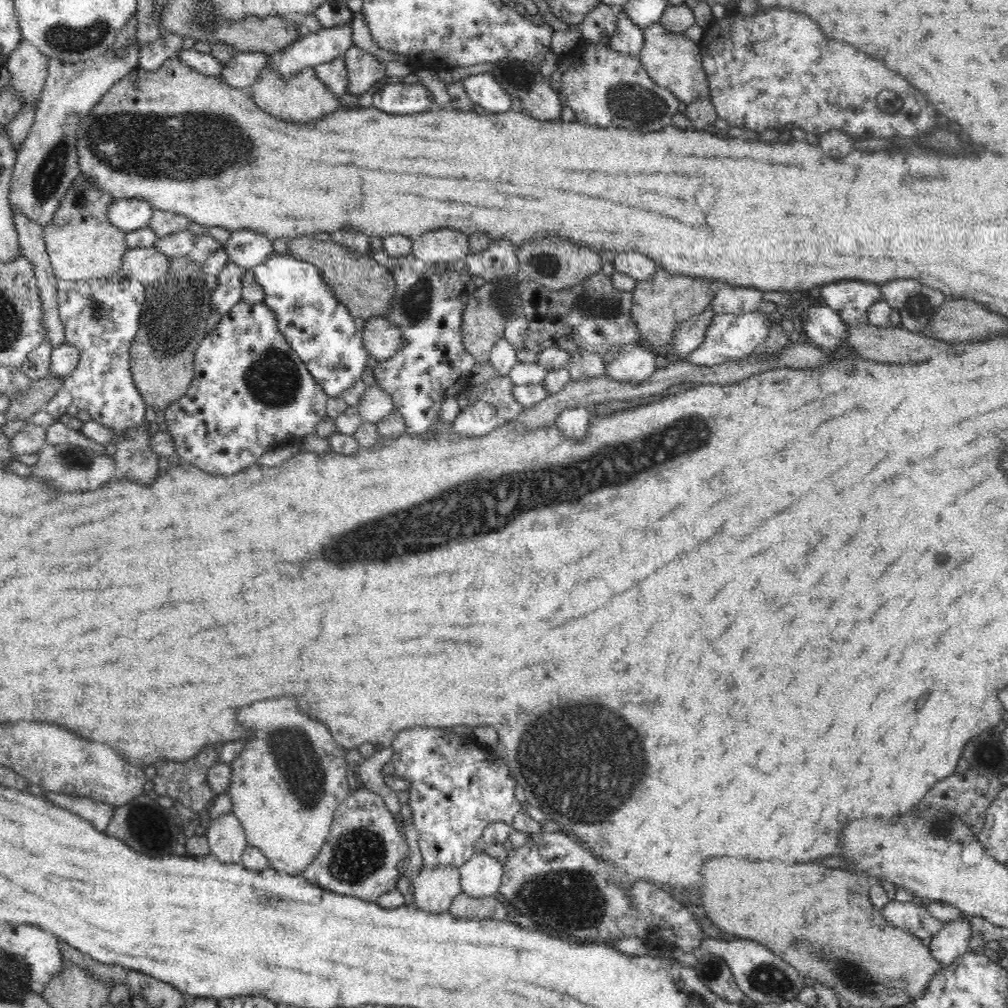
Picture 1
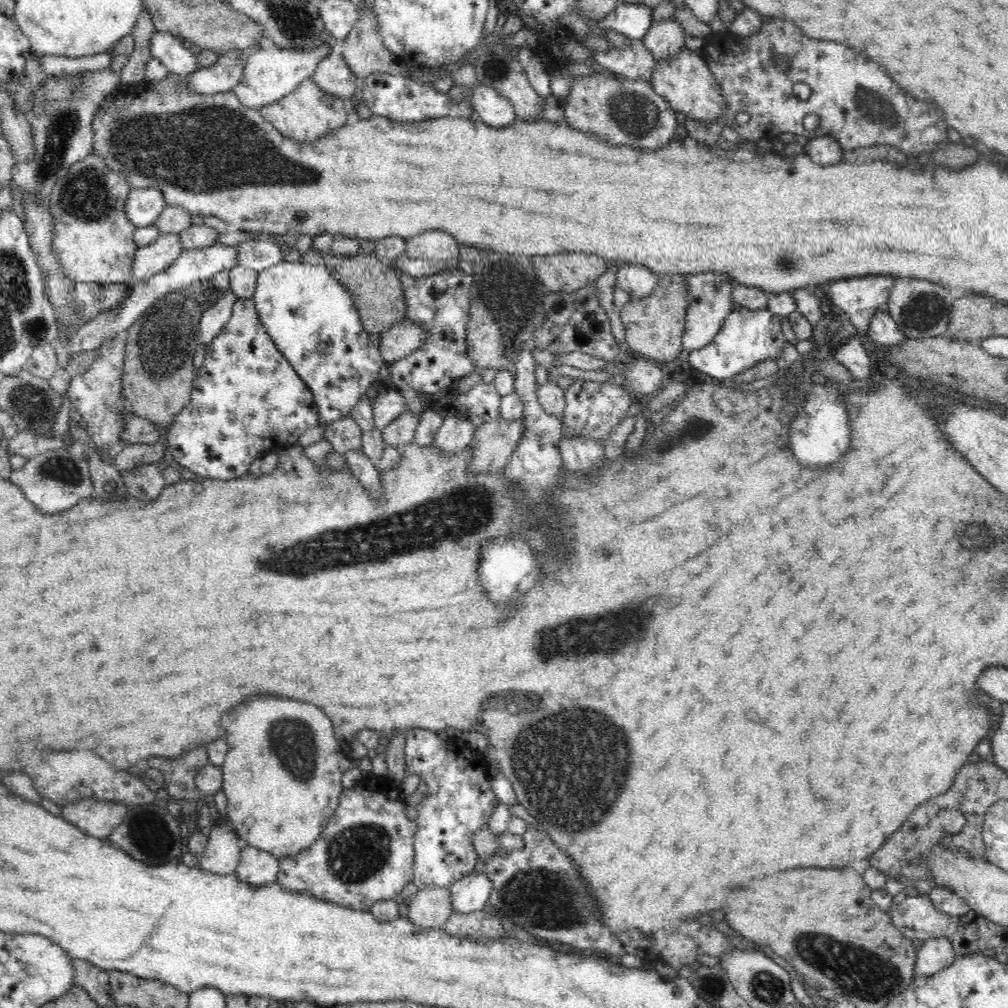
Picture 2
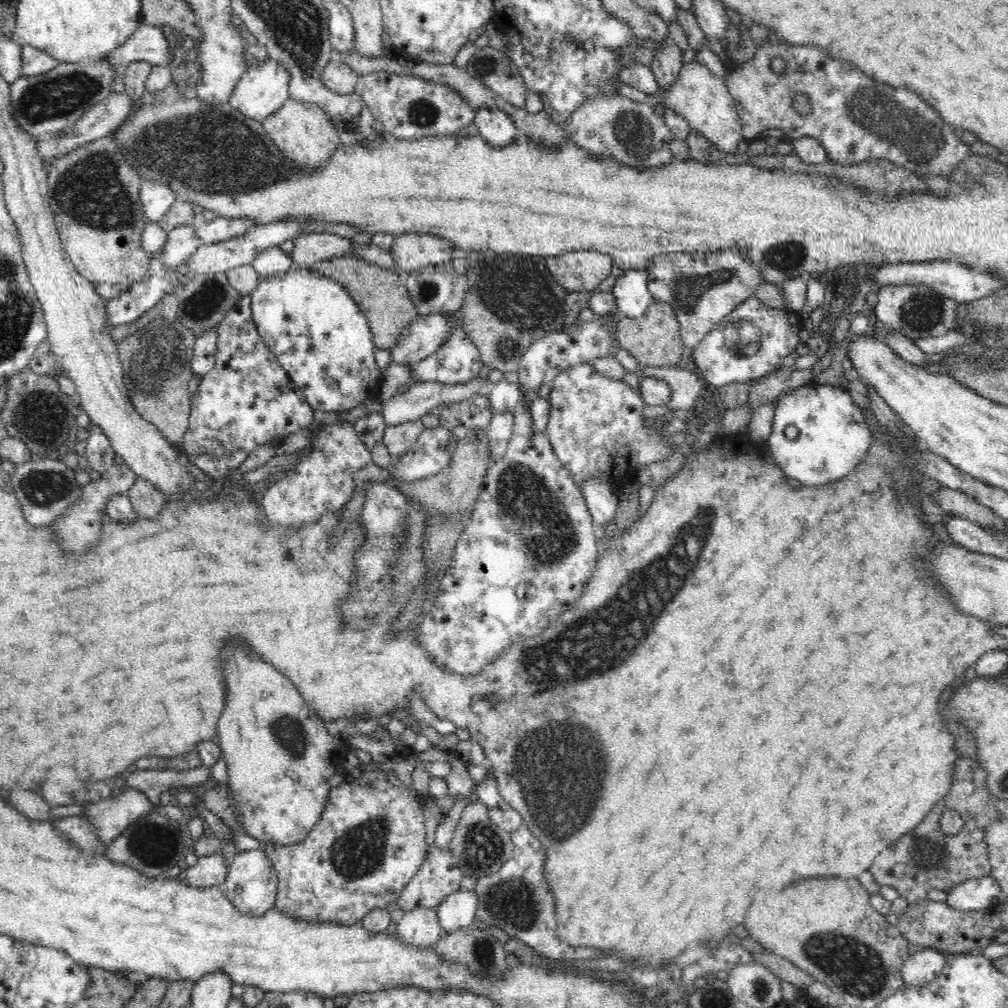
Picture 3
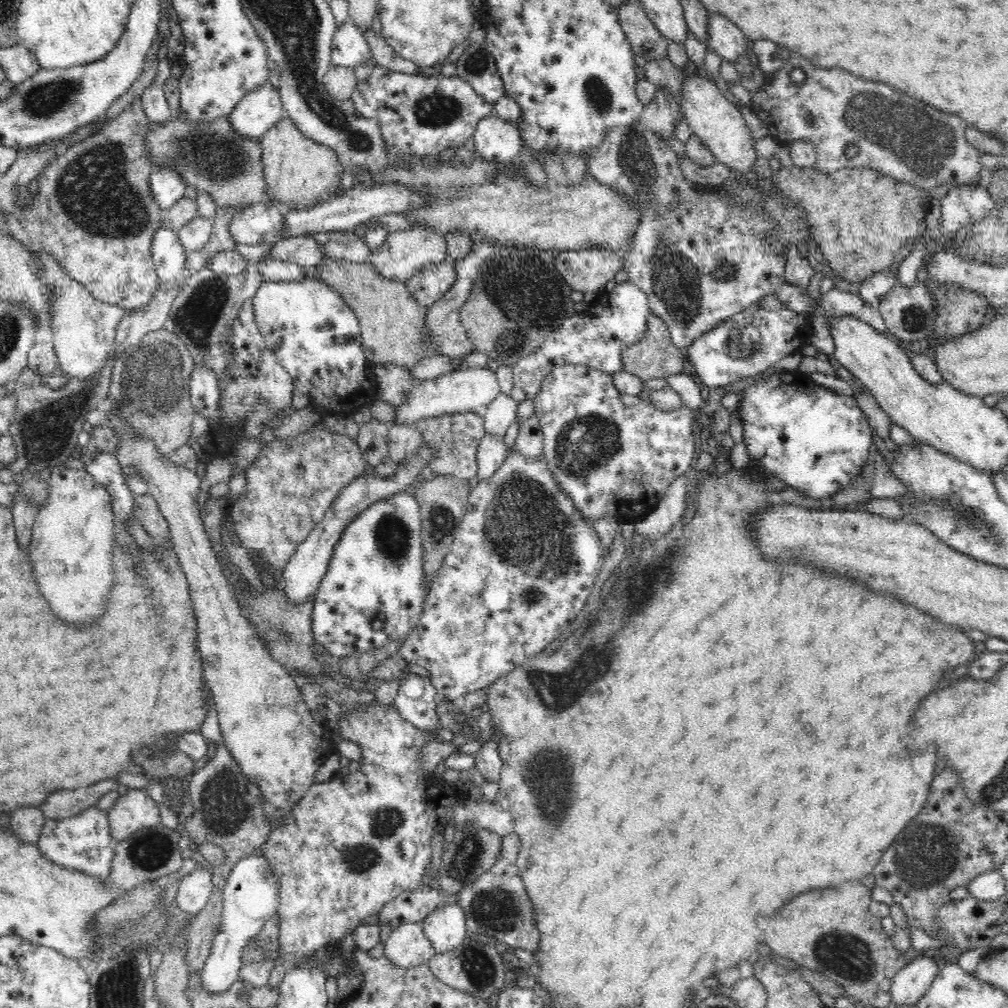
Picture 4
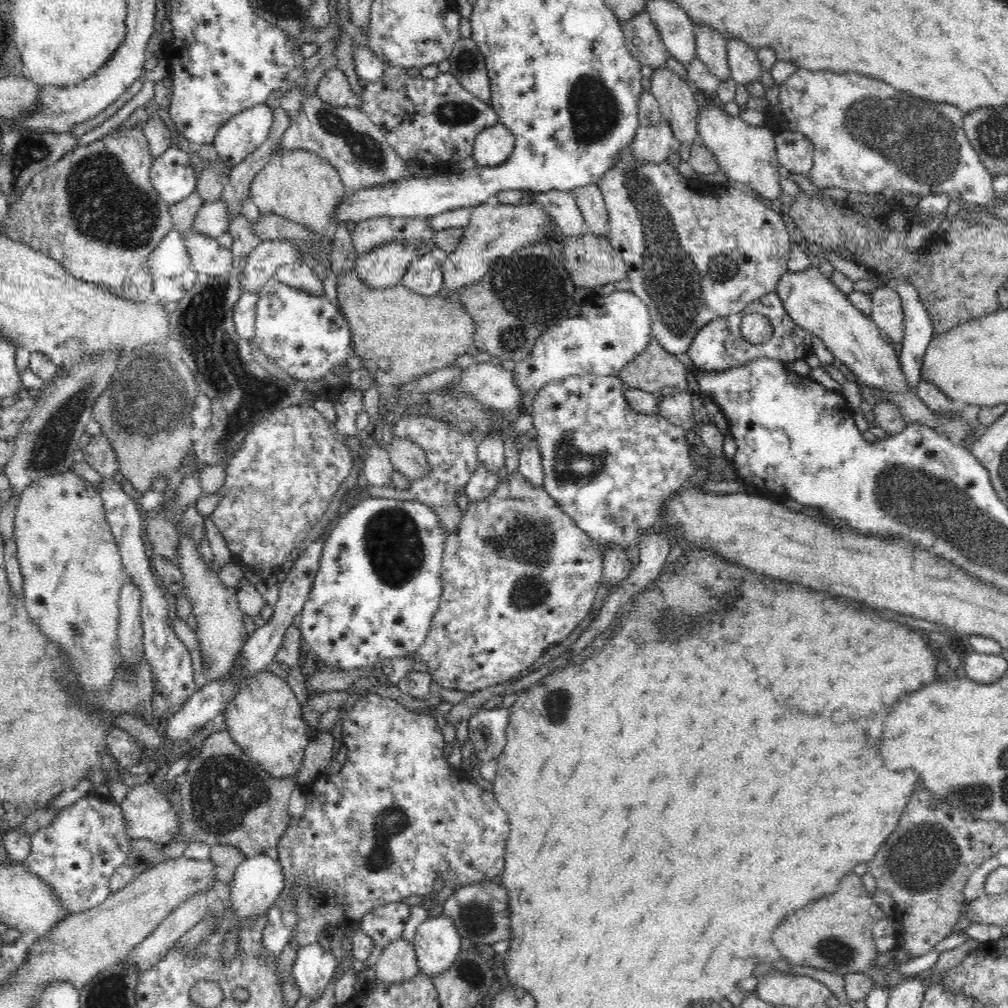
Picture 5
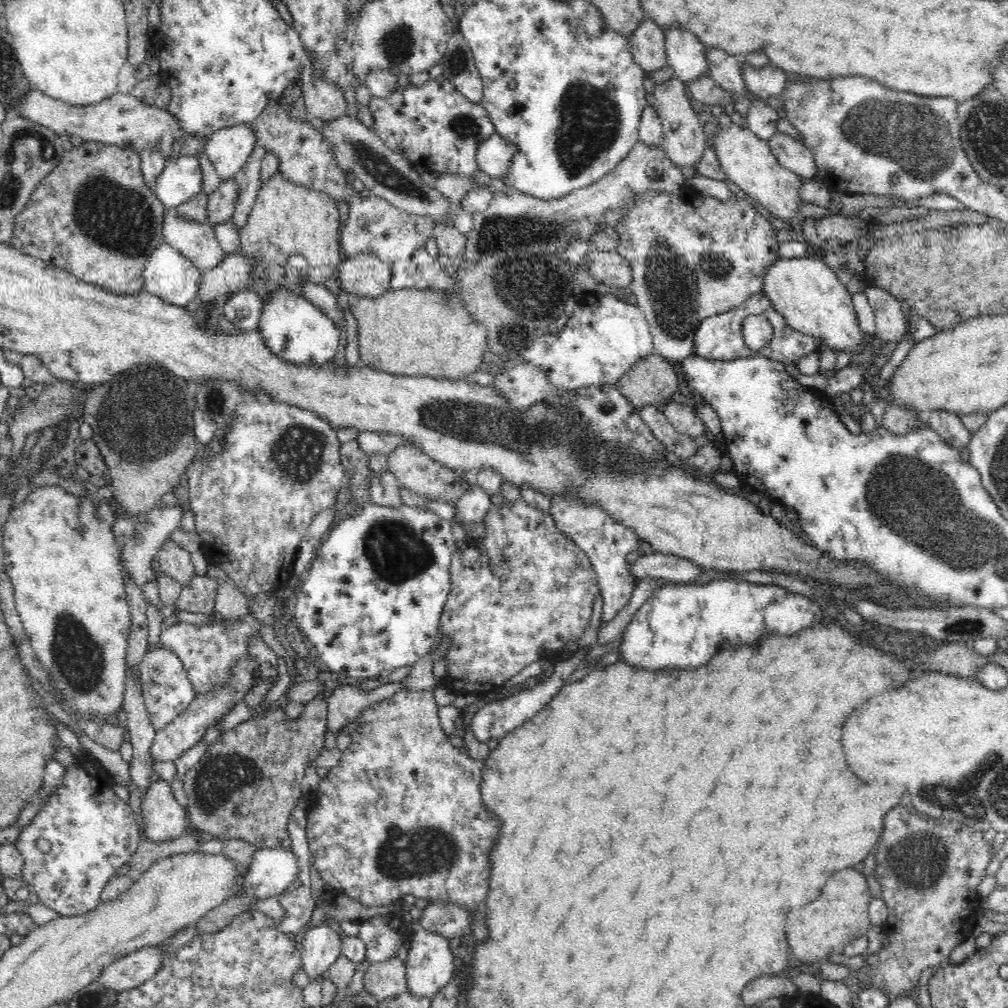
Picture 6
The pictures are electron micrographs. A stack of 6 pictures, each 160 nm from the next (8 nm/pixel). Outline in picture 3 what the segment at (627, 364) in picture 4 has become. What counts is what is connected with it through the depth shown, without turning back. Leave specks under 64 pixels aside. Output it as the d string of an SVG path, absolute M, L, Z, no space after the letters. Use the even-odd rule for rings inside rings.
M653 300L646 314L638 318L619 320L616 323L615 336L619 346L636 358L636 368L675 367L682 358L684 343L679 333L679 322L674 307L665 302Z

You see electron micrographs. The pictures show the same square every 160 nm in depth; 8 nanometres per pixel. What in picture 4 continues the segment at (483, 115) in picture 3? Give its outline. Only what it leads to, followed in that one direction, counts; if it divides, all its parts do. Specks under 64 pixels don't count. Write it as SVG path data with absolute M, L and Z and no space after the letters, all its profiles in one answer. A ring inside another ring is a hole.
M493 114L478 122L473 135L476 153L486 162L510 164L519 159L523 142L514 122L502 120Z

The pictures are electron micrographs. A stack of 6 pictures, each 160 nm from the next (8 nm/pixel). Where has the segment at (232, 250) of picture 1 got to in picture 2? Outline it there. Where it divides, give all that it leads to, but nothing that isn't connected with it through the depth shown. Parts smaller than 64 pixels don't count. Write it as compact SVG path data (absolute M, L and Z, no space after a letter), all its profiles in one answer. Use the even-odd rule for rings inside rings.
M268 239L243 241L236 246L236 265L262 272L284 260L280 245Z

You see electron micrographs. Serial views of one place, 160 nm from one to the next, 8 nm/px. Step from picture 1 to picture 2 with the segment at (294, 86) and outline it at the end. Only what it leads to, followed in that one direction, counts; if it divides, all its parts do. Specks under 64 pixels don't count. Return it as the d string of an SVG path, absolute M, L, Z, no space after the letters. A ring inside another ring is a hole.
M313 79L301 82L298 89L284 99L271 103L260 109L261 116L270 122L278 133L292 142L314 142L327 136L332 130L338 130L347 124L348 103L322 91Z

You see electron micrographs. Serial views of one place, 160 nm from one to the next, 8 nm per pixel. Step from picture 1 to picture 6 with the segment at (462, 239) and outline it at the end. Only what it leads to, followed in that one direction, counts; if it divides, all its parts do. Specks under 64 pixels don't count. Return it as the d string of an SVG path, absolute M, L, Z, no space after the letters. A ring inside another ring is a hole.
M371 252L347 257L346 260L338 263L337 271L339 288L345 290L350 297L378 298L378 296L382 296L382 294L389 290L392 276L391 263L382 262Z

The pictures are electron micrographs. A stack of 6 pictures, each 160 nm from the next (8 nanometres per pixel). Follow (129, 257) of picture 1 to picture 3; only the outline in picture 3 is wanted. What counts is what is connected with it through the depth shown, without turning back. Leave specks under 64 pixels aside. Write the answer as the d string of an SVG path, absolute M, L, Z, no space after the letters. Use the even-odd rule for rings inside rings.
M197 225L178 226L167 234L164 248L154 258L150 256L150 263L158 261L164 268L178 268L202 245L197 236Z

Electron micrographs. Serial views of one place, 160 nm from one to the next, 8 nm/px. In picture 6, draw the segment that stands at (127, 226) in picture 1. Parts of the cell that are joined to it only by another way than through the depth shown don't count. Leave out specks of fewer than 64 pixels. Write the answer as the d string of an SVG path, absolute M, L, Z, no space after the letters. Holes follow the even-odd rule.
M180 156L166 162L162 174L156 178L154 193L165 207L176 208L178 205L188 202L196 194L202 191L202 170L199 164L199 156Z

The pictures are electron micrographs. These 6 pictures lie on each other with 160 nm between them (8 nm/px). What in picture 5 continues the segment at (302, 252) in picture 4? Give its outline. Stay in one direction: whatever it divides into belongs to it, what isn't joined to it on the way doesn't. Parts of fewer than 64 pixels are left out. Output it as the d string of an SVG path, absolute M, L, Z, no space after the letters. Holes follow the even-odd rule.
M262 241L247 254L239 276L239 284L245 292L259 292L283 264L299 262L302 253L297 246L284 241Z

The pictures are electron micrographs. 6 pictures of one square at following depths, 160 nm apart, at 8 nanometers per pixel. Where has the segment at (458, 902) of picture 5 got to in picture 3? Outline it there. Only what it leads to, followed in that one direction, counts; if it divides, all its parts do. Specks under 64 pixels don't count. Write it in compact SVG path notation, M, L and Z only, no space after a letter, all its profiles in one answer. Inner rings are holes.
M525 824L514 829L510 836L514 843L512 858L504 862L498 872L479 878L473 889L474 894L477 894L478 897L475 918L500 928L510 937L522 940L534 951L536 950L540 956L546 956L546 958L592 960L600 956L598 950L570 946L558 938L554 918L556 899L546 884L543 873L547 849L542 847L542 842L538 842L538 838Z

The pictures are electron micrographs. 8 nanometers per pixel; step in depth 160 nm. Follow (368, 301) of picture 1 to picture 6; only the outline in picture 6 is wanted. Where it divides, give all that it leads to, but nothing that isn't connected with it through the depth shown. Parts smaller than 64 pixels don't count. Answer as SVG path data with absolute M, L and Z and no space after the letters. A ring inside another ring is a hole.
M430 289L388 290L382 294L382 296L378 296L378 298L351 297L349 307L357 320L359 363L373 370L382 370L383 372L402 375L403 377L432 377L446 380L465 380L470 374L479 371L479 367L483 364L482 358L484 358L484 352L488 351L488 345L486 345L487 328L484 324L479 323L472 313L468 312L458 291L456 293L448 293L448 291L441 292Z

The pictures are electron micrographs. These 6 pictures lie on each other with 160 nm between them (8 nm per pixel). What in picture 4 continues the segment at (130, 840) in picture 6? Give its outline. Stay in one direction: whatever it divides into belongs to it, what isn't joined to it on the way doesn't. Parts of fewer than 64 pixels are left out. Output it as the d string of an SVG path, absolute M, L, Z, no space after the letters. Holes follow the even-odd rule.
M94 805L70 818L46 819L37 842L38 851L50 862L71 871L91 874L99 882L109 878L115 845L110 834L108 811L102 811Z

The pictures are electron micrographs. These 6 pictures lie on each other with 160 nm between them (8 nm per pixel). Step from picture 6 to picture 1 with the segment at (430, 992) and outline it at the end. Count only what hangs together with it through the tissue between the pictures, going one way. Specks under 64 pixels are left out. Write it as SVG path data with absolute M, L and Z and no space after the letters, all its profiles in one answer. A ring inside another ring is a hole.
M485 852L475 853L459 868L461 892L470 898L495 896L502 884L503 866Z

